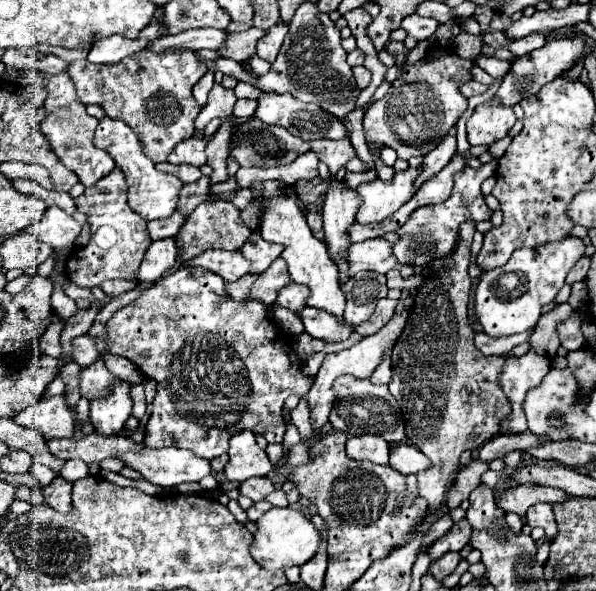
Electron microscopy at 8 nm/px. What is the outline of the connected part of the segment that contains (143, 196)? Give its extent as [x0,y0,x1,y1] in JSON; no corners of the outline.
[95,117,183,221]

